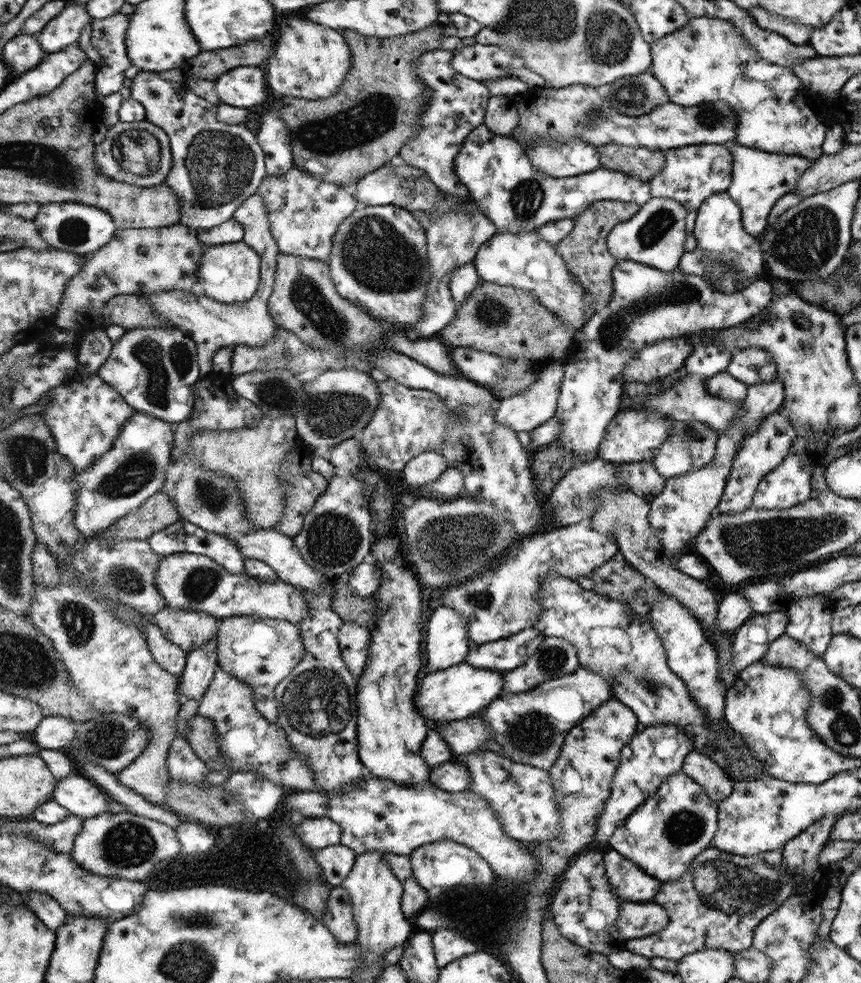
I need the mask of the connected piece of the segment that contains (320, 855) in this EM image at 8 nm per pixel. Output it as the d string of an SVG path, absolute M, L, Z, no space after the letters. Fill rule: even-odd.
M340 843L314 850L315 859L320 864L324 877L334 887L341 886L351 874L356 855L351 848Z

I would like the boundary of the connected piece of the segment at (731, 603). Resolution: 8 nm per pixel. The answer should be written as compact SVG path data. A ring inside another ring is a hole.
M730 593L720 602L719 616L716 619L718 632L737 630L751 617L755 616L746 598L738 596L738 593Z

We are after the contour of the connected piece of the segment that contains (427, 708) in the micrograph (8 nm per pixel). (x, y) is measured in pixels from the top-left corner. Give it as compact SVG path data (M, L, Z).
M461 663L442 671L430 671L421 678L416 692L419 713L433 725L459 721L484 711L503 694L504 674L488 669L478 669Z

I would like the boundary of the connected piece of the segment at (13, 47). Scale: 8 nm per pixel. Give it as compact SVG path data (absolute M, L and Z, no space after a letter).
M21 31L4 45L1 58L18 76L36 68L46 58L47 53L37 35L29 35Z

